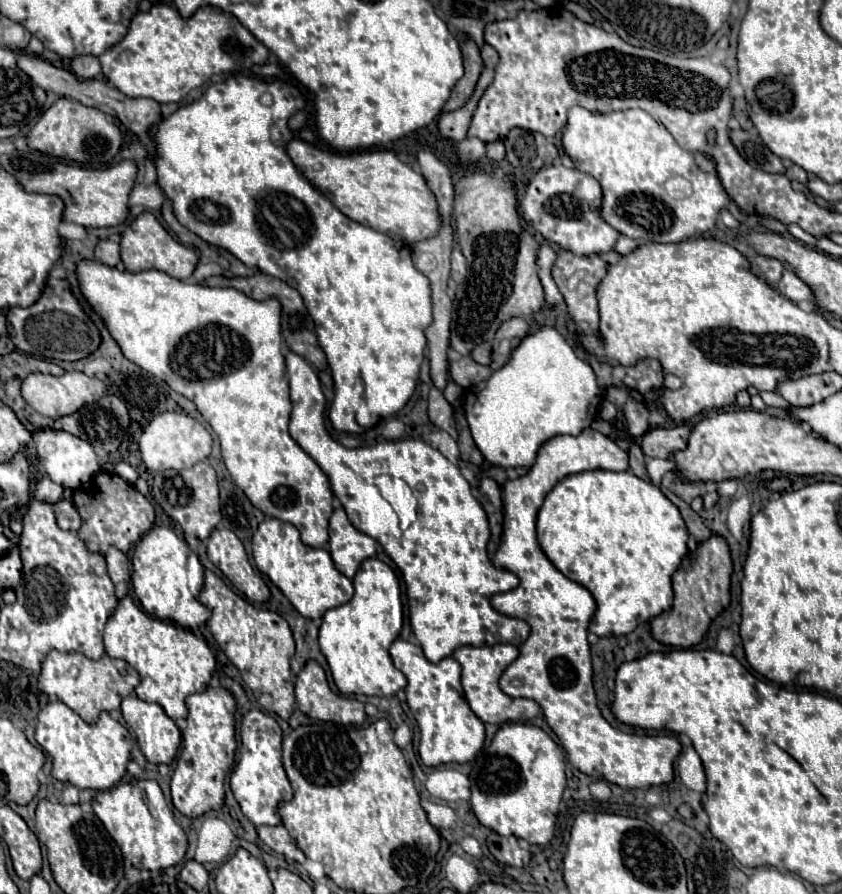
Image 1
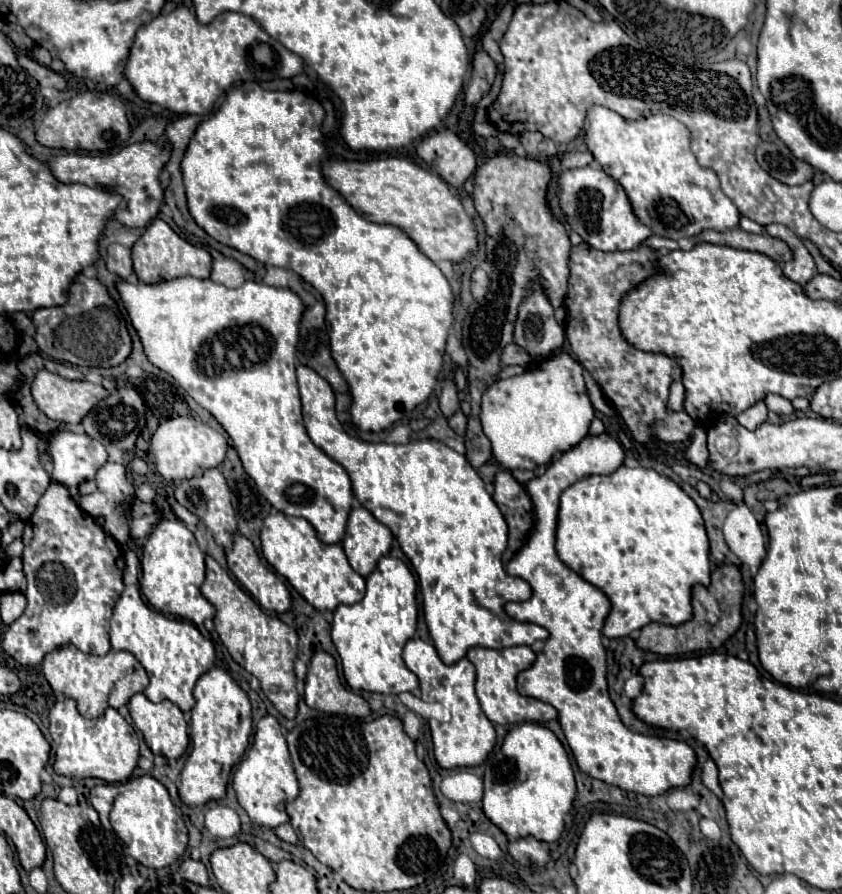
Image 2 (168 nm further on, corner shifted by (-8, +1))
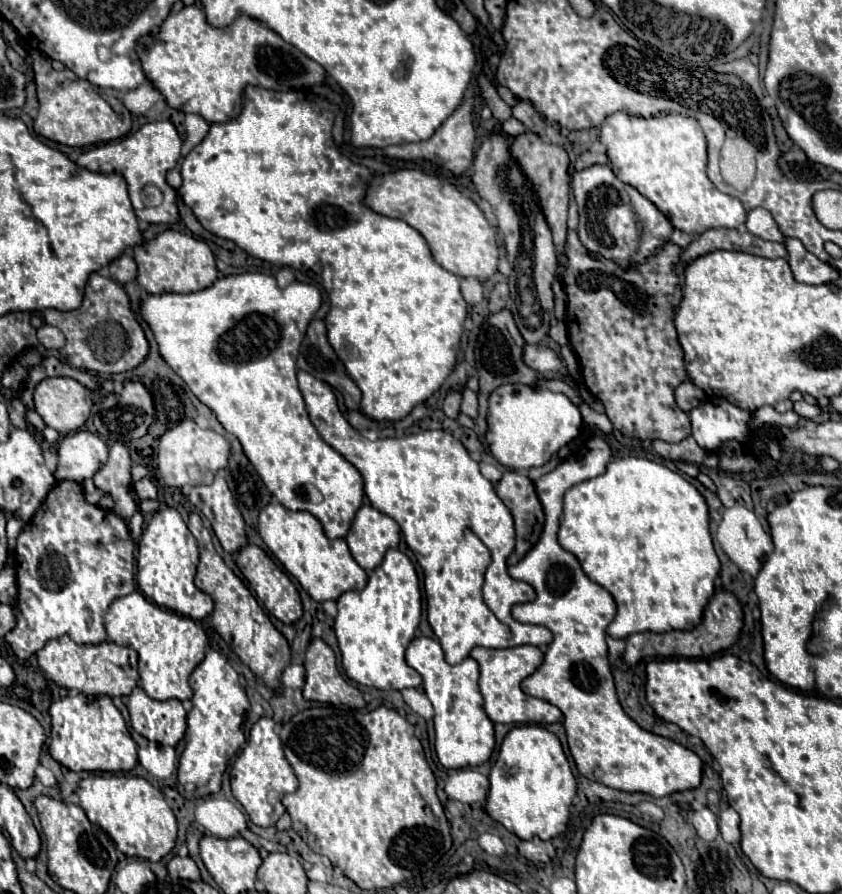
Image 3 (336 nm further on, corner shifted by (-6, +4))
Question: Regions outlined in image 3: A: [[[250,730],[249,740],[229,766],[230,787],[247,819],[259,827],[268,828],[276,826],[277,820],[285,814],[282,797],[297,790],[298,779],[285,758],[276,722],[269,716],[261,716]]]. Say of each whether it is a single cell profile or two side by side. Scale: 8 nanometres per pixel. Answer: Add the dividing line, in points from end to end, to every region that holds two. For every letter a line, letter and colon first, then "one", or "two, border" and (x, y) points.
A: one

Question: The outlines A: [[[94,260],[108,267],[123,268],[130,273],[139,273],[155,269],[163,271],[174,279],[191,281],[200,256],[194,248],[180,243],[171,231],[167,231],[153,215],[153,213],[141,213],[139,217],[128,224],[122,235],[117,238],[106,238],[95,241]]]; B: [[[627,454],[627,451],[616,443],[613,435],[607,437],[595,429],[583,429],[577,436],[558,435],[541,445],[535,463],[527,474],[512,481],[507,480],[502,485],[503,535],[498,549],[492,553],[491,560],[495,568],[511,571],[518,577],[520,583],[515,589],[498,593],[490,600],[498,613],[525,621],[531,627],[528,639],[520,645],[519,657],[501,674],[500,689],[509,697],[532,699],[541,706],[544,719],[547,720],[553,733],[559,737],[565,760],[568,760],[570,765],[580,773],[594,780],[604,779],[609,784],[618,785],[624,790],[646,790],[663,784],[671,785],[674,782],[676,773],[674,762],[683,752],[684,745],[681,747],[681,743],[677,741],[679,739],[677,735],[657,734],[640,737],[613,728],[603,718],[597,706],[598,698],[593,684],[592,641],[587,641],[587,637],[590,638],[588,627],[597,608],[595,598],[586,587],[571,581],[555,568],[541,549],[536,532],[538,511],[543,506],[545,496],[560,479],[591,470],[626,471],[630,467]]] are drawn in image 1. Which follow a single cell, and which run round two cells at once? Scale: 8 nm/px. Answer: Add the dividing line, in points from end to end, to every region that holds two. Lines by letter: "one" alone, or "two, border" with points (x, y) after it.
A: two, border (119, 239), (119, 258), (122, 266)
B: one

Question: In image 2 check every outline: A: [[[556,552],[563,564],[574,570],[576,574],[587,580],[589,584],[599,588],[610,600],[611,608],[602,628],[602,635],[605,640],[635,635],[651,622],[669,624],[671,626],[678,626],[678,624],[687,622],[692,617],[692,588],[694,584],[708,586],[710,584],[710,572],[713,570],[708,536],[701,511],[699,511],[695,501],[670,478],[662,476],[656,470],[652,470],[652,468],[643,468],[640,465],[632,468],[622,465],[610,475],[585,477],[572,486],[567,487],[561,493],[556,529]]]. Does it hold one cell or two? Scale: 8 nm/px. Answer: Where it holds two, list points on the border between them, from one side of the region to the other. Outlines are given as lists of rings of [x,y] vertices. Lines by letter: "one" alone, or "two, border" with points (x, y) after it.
A: one

